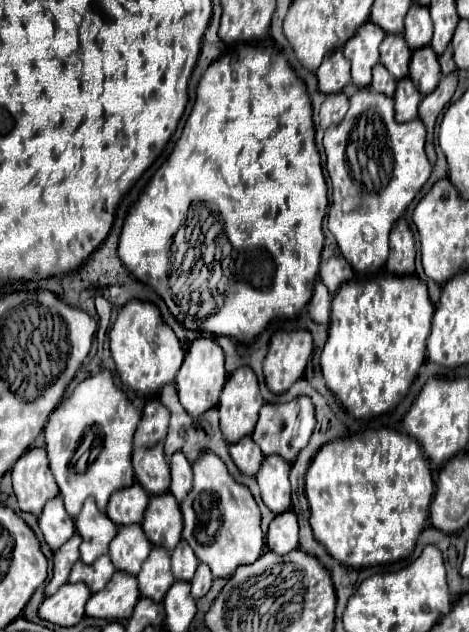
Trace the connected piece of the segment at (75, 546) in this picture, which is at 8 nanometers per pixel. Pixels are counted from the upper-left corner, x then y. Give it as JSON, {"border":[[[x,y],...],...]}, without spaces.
{"border":[[[75,533],[61,549],[55,551],[55,555],[53,555],[53,577],[45,587],[45,595],[53,595],[69,579],[71,567],[79,559],[79,545],[81,545],[81,535]]]}

